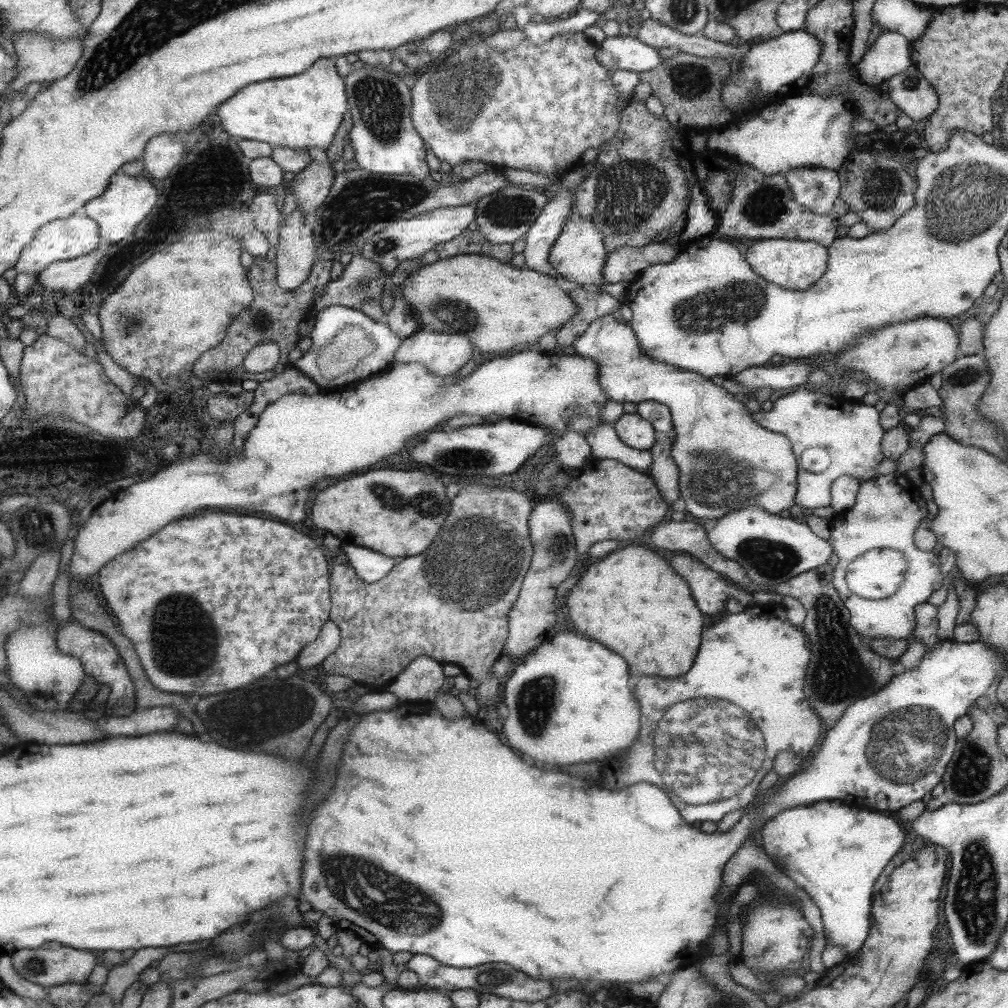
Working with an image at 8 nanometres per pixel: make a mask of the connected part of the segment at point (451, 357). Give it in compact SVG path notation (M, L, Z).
M423 328L400 342L398 349L394 352L394 361L423 363L433 374L449 376L471 359L471 343L465 335L435 333L428 328Z

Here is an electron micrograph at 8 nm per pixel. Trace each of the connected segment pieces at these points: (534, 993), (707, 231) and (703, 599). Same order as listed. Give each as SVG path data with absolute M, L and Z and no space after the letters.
M412 954L412 957L406 962L406 968L416 974L419 985L443 992L470 988L477 993L489 993L501 998L508 998L509 1000L537 1002L549 997L552 988L548 980L533 980L526 974L515 970L512 966L501 964L500 962L488 962L473 968L455 968L453 966L445 966L426 954Z
M696 183L690 193L690 205L685 211L686 228L682 229L678 238L680 244L686 244L699 237L716 235L718 217L710 208L705 191L699 183Z
M693 555L673 556L671 566L675 566L675 570L679 570L679 574L687 578L687 582L691 582L691 594L695 594L695 602L699 602L699 610L703 610L703 614L715 616L724 612L723 604L728 600L728 596L723 594L723 590L729 588L718 572L711 572L707 565Z

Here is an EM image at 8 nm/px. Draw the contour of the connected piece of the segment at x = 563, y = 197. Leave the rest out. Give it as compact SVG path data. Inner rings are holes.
M578 165L574 167L574 169L569 170L561 176L561 184L558 182L558 184L553 187L557 188L555 192L548 192L548 201L541 209L540 215L533 221L533 224L525 233L525 247L522 251L527 269L538 271L539 273L547 274L555 278L555 282L558 283L558 286L567 293L571 292L571 290L575 290L575 288L578 288L579 286L571 281L563 280L561 276L557 276L554 270L551 269L551 263L547 256L549 255L550 248L554 245L554 242L558 240L559 233L562 232L563 226L566 224L566 218L571 204L569 194L571 194L571 188L576 188L581 182L581 174L581 166Z

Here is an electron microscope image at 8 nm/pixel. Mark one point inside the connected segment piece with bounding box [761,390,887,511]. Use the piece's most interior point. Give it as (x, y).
(839, 438)

